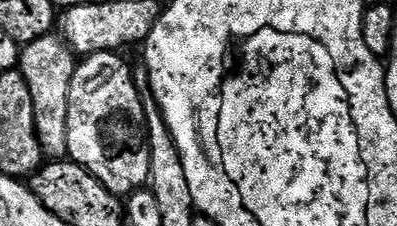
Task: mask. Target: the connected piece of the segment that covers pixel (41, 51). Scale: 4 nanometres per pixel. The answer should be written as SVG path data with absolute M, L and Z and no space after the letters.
M56 35L44 36L21 49L19 70L27 82L27 90L31 90L37 141L41 144L42 153L49 158L65 158L69 155L67 106L74 67L74 53Z

